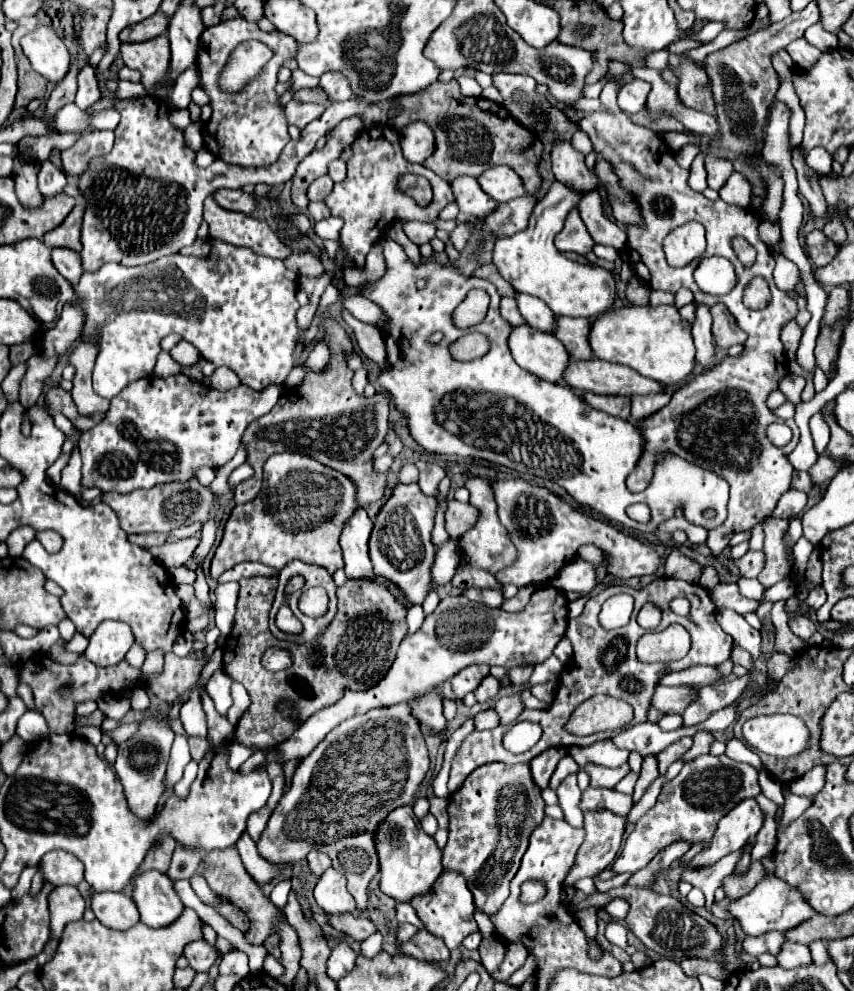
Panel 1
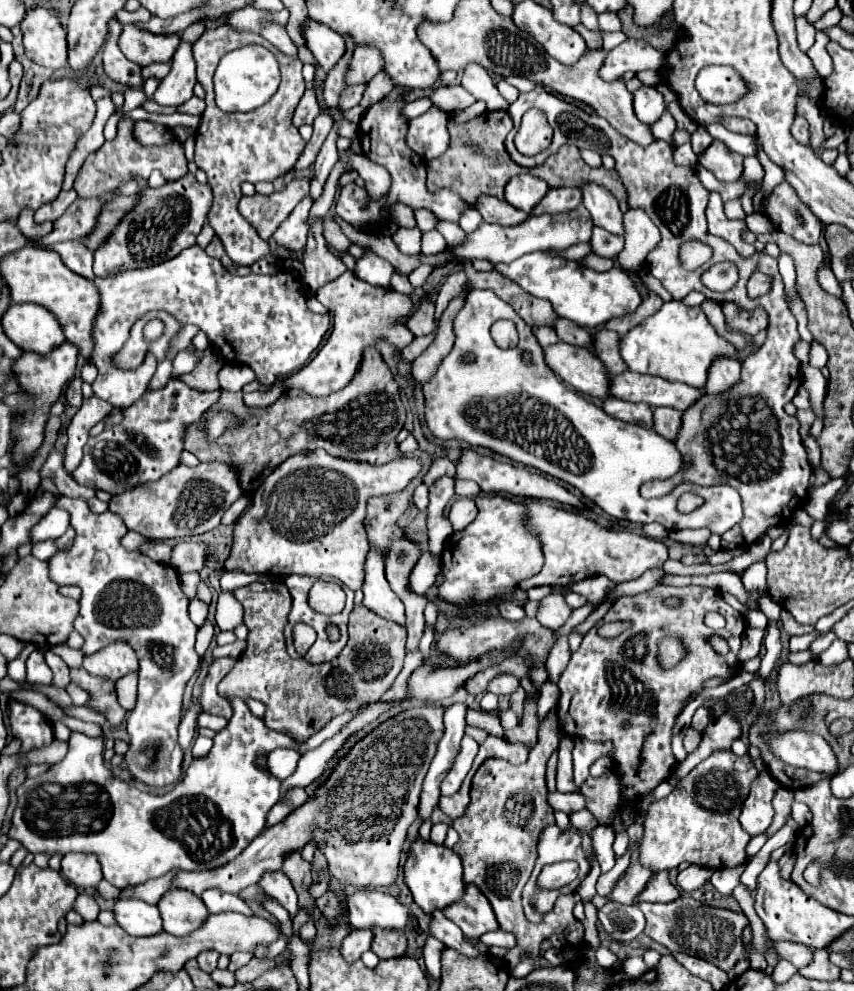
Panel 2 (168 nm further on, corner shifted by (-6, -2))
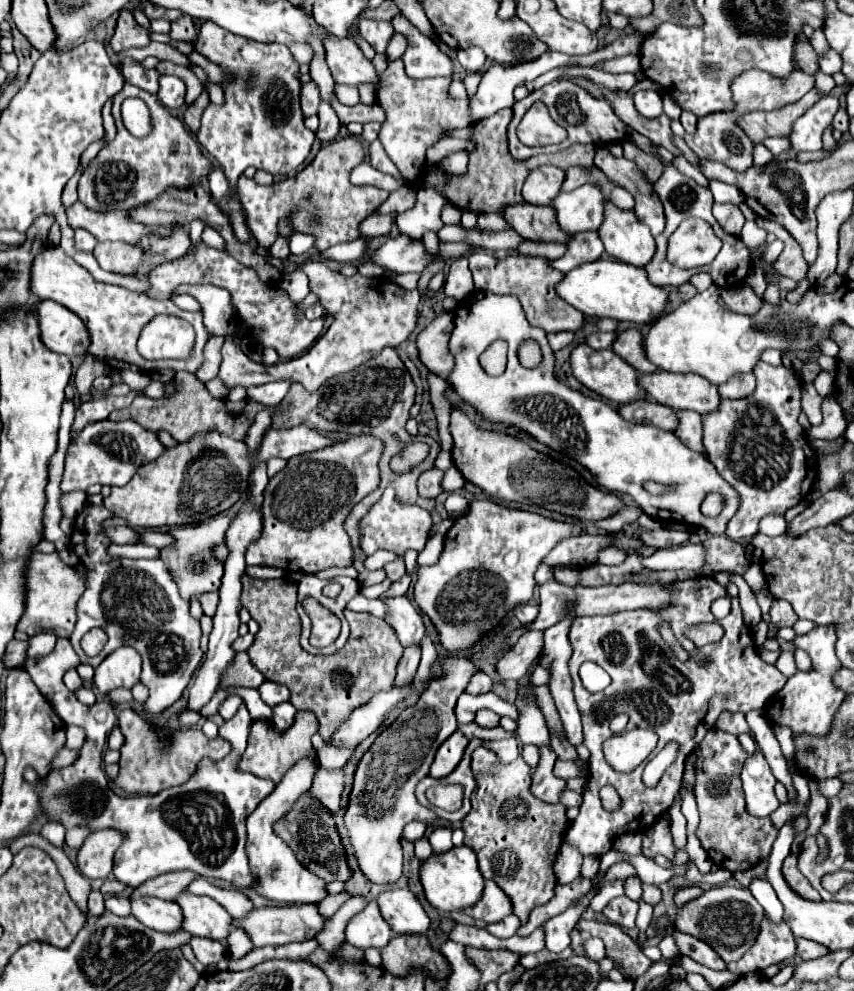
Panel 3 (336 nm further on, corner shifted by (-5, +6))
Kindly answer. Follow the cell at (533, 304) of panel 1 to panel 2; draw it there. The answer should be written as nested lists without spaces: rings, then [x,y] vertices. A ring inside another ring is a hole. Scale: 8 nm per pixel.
[[[558,318],[552,324],[552,330],[566,344],[572,344],[572,346],[590,346],[592,344],[590,332],[586,328],[582,328],[582,326],[576,326],[574,322],[570,322],[566,318]]]

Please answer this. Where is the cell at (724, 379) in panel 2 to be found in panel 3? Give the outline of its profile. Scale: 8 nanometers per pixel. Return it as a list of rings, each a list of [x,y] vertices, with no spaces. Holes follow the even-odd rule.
[[[737,374],[737,376],[733,376],[733,380],[729,384],[725,382],[719,386],[719,394],[729,400],[747,398],[753,392],[755,392],[755,376],[753,374]]]

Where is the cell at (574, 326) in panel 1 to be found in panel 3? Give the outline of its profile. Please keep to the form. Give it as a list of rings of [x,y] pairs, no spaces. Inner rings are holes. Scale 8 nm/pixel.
[[[629,328],[625,332],[621,332],[617,336],[617,342],[613,344],[613,352],[619,354],[625,362],[629,362],[635,370],[639,370],[641,374],[653,374],[653,370],[657,370],[657,366],[653,366],[647,358],[645,358],[645,350],[643,350],[643,332],[637,328]]]

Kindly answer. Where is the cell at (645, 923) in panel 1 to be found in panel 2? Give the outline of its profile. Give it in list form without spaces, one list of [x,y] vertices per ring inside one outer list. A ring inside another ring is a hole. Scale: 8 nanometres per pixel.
[[[690,896],[678,898],[674,902],[666,902],[666,904],[640,902],[638,906],[646,918],[644,934],[650,936],[654,942],[666,946],[670,952],[686,952],[690,956],[712,962],[714,966],[726,972],[732,970],[732,966],[744,954],[742,930],[748,924],[748,918],[742,912],[734,914],[730,910],[710,908]]]

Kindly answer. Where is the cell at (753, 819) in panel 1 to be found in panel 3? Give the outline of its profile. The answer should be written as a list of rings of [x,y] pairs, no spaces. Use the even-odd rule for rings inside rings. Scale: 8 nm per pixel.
[[[759,750],[745,760],[741,780],[743,780],[743,792],[749,814],[763,818],[763,816],[771,816],[779,808],[779,800],[773,790],[777,780],[769,764],[765,762],[765,756]]]

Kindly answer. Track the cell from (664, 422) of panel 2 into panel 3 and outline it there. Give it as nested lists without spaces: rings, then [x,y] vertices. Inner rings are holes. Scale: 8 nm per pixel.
[[[679,410],[677,412],[679,418],[679,426],[675,430],[675,434],[681,438],[681,442],[685,446],[689,446],[691,450],[697,450],[705,456],[705,446],[703,446],[703,426],[701,426],[701,416],[689,410]]]

